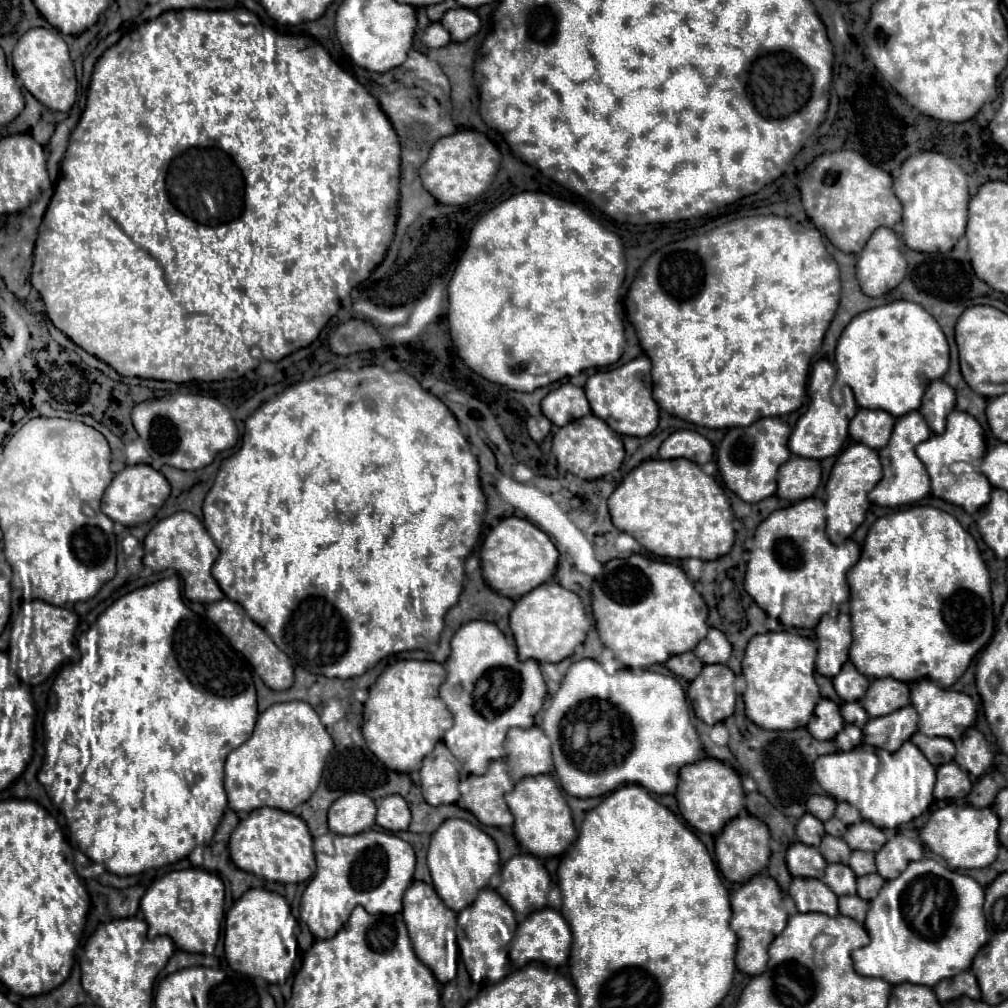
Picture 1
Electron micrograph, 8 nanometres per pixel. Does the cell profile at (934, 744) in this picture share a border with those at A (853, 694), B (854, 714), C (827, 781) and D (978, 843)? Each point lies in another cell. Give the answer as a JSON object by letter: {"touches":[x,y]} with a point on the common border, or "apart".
{"A":"apart","B":"apart","C":{"touches":[923,753]},"D":"apart"}

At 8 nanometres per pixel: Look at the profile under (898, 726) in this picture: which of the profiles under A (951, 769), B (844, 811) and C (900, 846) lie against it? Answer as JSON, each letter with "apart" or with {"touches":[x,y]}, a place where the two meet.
{"A":"apart","B":"apart","C":"apart"}

